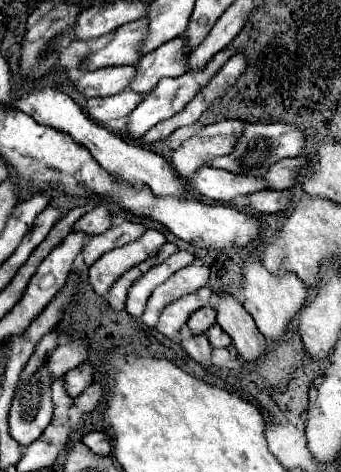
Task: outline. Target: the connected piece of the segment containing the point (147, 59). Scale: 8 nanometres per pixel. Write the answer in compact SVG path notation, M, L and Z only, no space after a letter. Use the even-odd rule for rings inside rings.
M175 38L159 46L155 52L149 52L135 64L135 76L129 84L129 90L137 94L147 94L155 84L169 76L177 78L187 70L187 54L183 52L183 40Z

